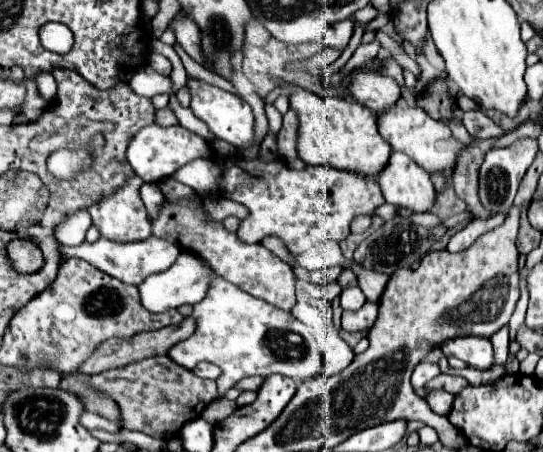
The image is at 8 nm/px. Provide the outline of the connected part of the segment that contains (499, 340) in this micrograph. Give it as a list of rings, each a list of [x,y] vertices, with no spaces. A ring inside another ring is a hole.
[[[504,326],[502,330],[498,330],[490,340],[494,344],[496,364],[504,364],[506,358],[508,358],[508,326]]]

